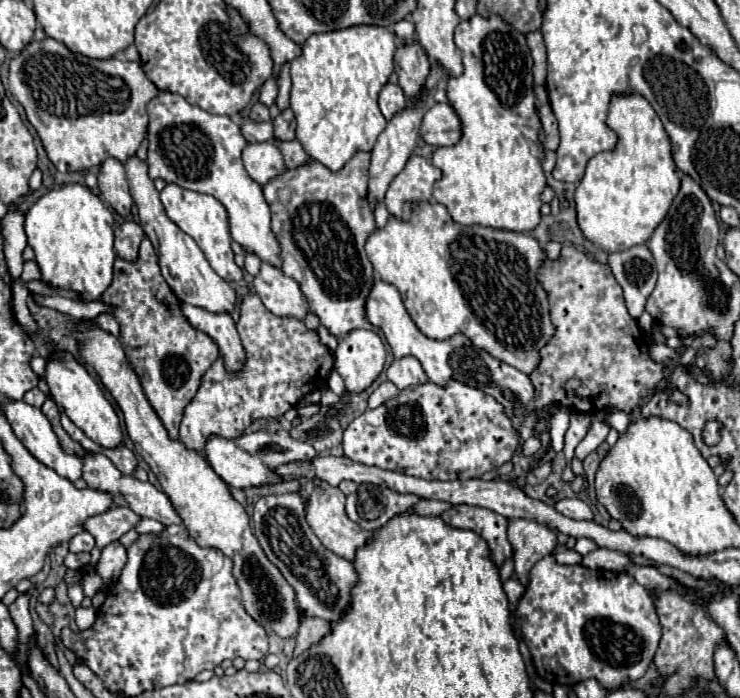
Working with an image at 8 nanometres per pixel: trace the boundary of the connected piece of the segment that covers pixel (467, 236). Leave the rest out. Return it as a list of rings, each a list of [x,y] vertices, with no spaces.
[[[421,202],[415,206],[409,222],[391,216],[383,230],[375,230],[369,236],[365,250],[377,276],[401,292],[411,320],[427,338],[447,340],[461,332],[477,348],[525,374],[539,366],[541,348],[553,338],[555,326],[549,314],[547,292],[537,278],[545,262],[545,250],[533,236],[489,230],[485,226],[457,226],[443,204]]]

